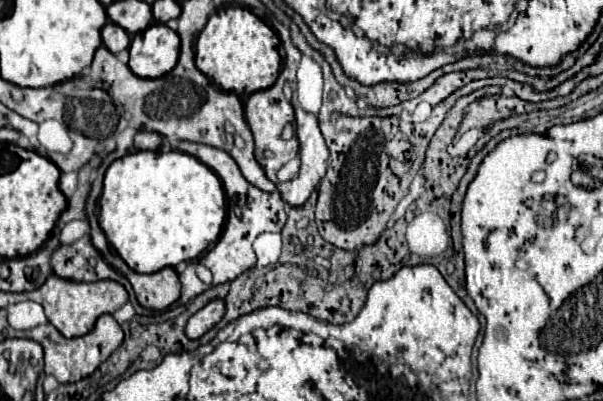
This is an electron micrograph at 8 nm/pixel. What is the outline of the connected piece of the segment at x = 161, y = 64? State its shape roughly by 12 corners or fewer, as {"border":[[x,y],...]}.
{"border":[[167,25],[133,35],[129,69],[143,79],[169,73],[179,35]]}

